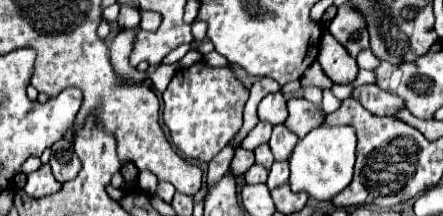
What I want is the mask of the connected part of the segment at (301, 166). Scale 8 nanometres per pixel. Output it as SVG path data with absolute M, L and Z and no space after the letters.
M322 124L310 130L302 140L298 140L290 156L290 188L294 192L306 192L316 200L330 200L334 194L344 190L352 180L356 134L350 126L328 126Z

